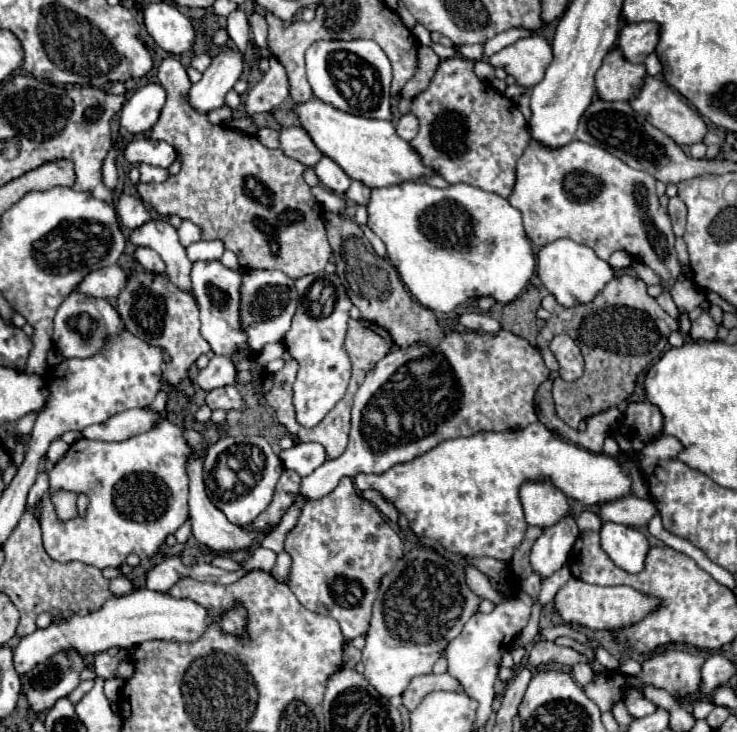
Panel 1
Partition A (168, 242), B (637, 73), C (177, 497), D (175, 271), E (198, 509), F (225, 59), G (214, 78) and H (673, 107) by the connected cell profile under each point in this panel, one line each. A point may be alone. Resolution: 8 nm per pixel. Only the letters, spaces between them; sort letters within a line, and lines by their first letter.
A D
B
C
E
F G
H

